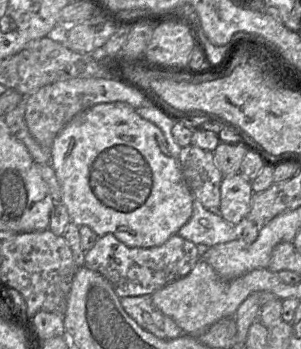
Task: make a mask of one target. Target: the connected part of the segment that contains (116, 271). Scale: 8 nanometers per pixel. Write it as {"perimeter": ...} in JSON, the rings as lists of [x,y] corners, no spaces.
{"perimeter":[[[112,233],[100,236],[95,245],[85,252],[85,266],[100,273],[112,285],[119,298],[151,295],[185,275],[199,261],[198,247],[175,234],[164,244],[150,248],[129,247]]]}

